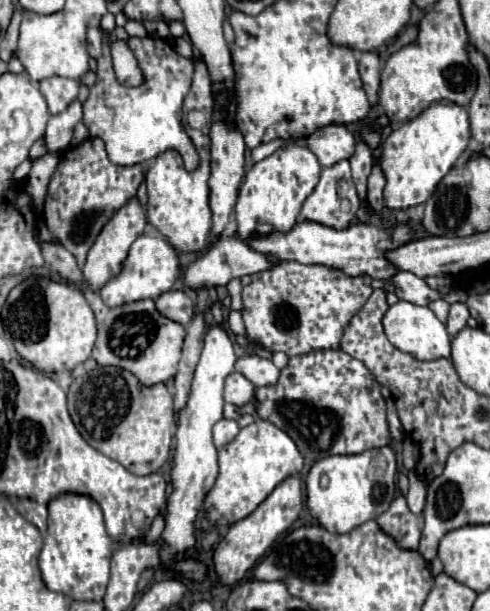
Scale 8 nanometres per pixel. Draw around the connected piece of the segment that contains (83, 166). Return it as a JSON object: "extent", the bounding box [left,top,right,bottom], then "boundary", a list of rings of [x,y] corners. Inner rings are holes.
{"extent":[44,137,144,267],"boundary":[[[94,137],[86,139],[82,145],[76,145],[70,151],[60,155],[60,163],[48,185],[44,219],[52,235],[60,241],[62,247],[66,247],[76,257],[80,267],[84,267],[86,253],[92,247],[102,225],[130,197],[136,195],[136,189],[138,189],[136,179],[138,179],[138,185],[144,179],[140,165],[138,165],[138,177],[136,177],[136,167],[120,167],[110,163],[110,159],[106,157],[104,143]]]}

